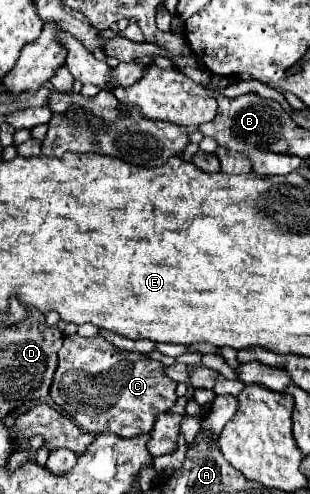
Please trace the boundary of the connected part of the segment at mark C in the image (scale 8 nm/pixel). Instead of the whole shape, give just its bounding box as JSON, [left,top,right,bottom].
[50,336,176,438]

